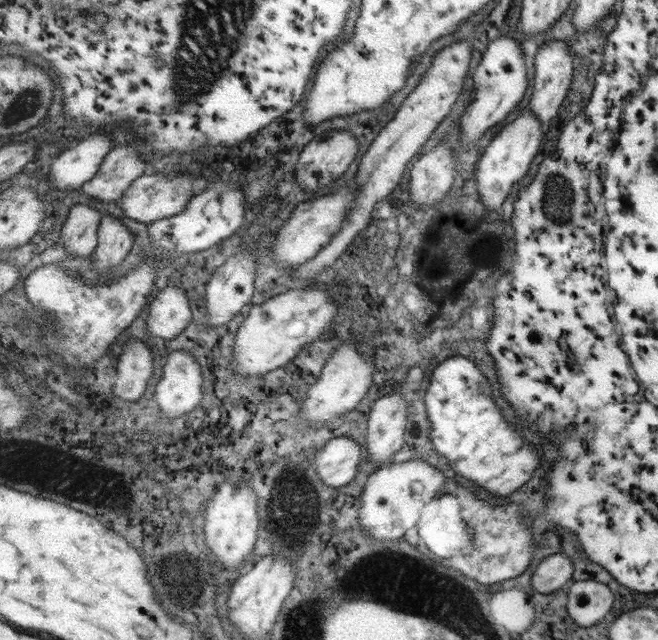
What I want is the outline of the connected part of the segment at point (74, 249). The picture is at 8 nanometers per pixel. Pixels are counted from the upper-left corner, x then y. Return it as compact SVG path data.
M86 204L72 206L68 214L68 224L64 226L64 234L58 238L72 256L88 258L100 243L100 210Z

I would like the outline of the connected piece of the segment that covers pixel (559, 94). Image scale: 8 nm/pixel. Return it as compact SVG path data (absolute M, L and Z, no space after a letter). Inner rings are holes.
M548 40L535 57L534 86L528 110L545 125L557 116L572 78L572 56L564 40Z

